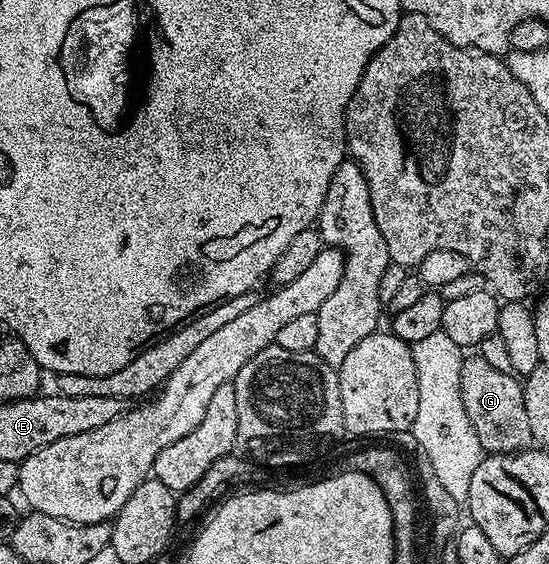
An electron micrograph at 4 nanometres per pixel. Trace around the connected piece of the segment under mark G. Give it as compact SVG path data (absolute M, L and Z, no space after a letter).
M473 354L470 360L469 357L462 359L459 386L463 398L463 410L467 410L467 418L479 438L482 453L519 452L530 447L533 435L531 425L527 423L527 409L523 406L523 384L513 372L495 370L491 362L487 362L479 354Z

